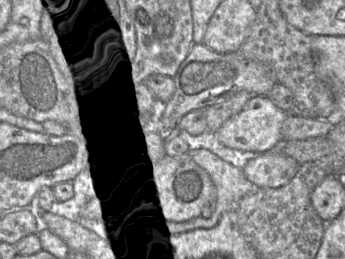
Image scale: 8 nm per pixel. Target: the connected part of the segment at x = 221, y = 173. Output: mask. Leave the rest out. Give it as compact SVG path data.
M214 153L213 156L193 156L193 159L189 159L188 155L186 154L186 159L183 164L181 164L177 170L172 171L181 171L181 172L189 172L189 173L196 173L198 176L209 176L210 181L214 187L214 200L207 206L205 206L202 210L202 213L199 217L192 219L186 224L186 231L191 231L193 229L211 229L213 228L218 221L220 220L221 216L227 212L237 212L238 206L240 201L248 194L259 190L254 184L249 182L242 170L232 166L230 163L227 163L221 158L217 157Z

